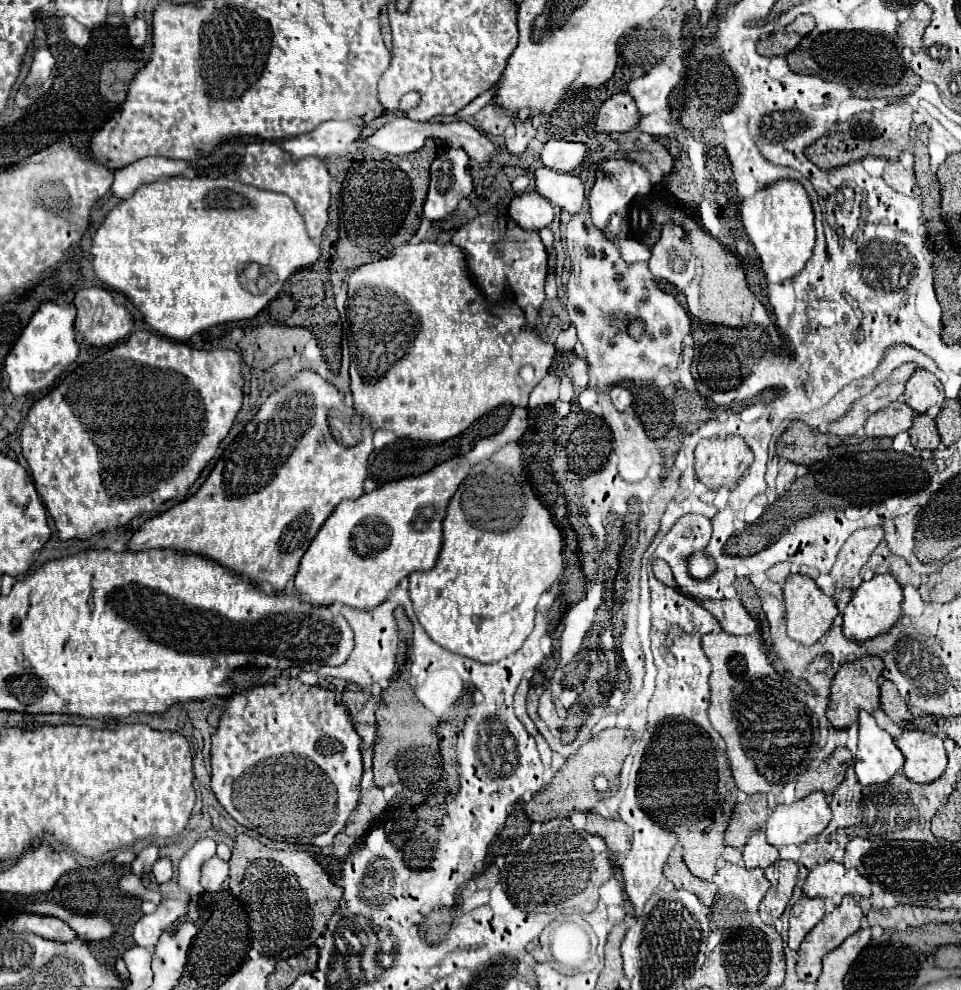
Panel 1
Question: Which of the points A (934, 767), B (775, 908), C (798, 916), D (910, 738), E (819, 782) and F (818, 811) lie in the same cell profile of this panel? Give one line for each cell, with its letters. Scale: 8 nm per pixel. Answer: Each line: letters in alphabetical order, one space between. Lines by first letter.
A D
B
C
E
F

